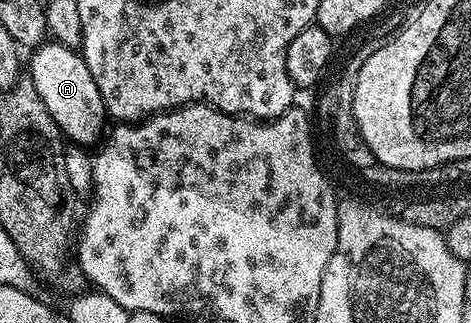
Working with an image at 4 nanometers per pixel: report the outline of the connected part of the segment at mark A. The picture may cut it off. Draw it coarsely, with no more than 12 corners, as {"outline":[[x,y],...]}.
{"outline":[[48,40],[29,81],[64,139],[105,134],[97,80],[78,49]]}

